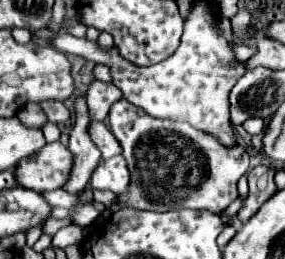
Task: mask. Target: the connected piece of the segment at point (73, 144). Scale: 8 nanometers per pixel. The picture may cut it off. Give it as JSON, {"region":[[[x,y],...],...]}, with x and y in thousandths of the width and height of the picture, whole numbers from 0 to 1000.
{"region":[[[277,378],[263,394],[263,425],[270,425],[270,471],[242,517],[242,579],[256,595],[256,649],[242,664],[242,695],[228,703],[221,734],[263,757],[284,757],[312,710],[319,664],[354,618],[354,587],[333,571],[333,556],[312,541],[312,517],[305,517],[312,440],[298,409],[298,378]]]}

